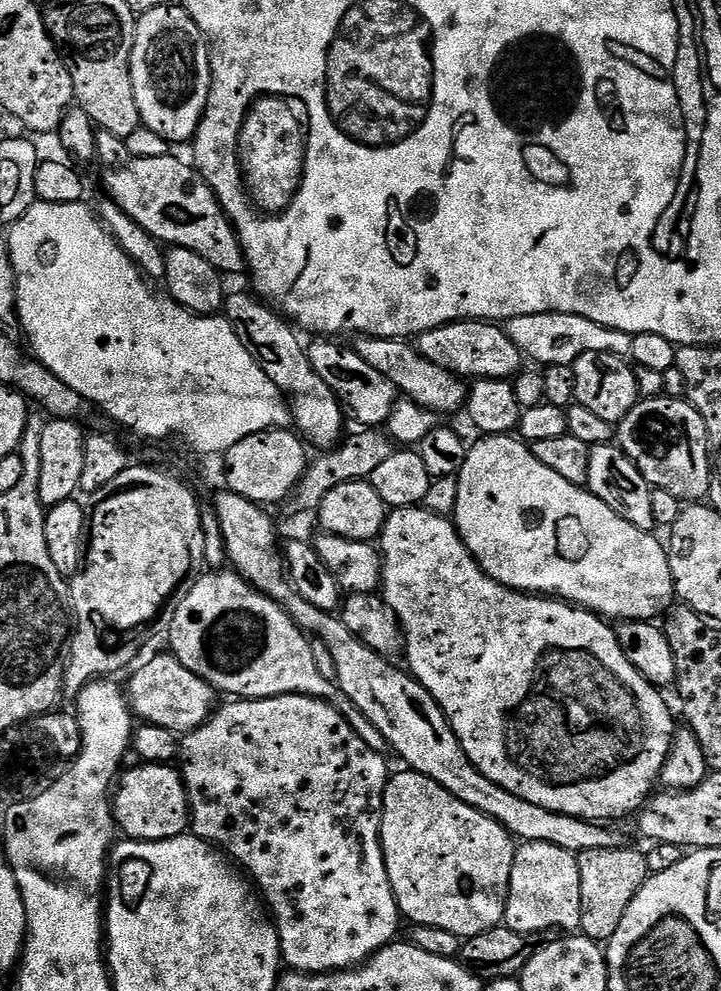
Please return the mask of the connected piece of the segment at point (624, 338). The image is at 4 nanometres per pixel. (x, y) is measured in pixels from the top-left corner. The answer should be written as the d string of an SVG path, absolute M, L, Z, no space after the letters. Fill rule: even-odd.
M547 312L546 314L522 314L518 318L503 321L504 333L518 346L521 357L537 360L540 366L570 366L582 354L591 352L611 352L613 356L627 357L632 351L632 336L613 328L590 322L565 312Z

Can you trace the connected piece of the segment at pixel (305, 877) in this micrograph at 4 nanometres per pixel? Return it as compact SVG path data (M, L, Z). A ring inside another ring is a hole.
M275 696L265 700L236 698L224 703L228 704L221 703L200 728L187 733L178 744L178 771L184 777L184 786L188 792L191 835L199 836L213 846L219 846L251 877L254 884L256 879L255 887L259 895L266 904L268 899L267 907L275 923L276 933L280 935L280 955L289 969L315 974L338 972L341 968L355 968L357 964L363 964L378 949L393 943L397 939L396 931L402 925L400 907L396 905L394 890L386 874L384 848L380 844L384 791L390 775L385 757L366 746L366 742L358 738L350 722L346 722L346 718L338 710L334 710L334 706L313 696Z

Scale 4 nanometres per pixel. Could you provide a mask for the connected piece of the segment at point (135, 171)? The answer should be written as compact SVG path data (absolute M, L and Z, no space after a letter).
M175 154L158 158L132 158L123 168L113 168L104 173L107 199L116 203L138 227L161 245L194 250L194 254L202 254L202 258L206 258L206 262L210 262L210 266L214 266L221 274L245 271L244 251L236 236L236 229L222 210L211 186L200 177L191 163L183 164Z

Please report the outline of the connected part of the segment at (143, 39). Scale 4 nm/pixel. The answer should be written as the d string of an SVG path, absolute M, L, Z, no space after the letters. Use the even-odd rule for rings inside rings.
M172 2L158 10L143 13L136 22L132 57L128 61L141 125L154 130L154 134L158 134L158 138L167 140L169 145L184 143L187 145L195 137L200 119L204 116L204 108L208 104L208 86L212 83L208 41L198 30L194 18L190 18L185 8Z

